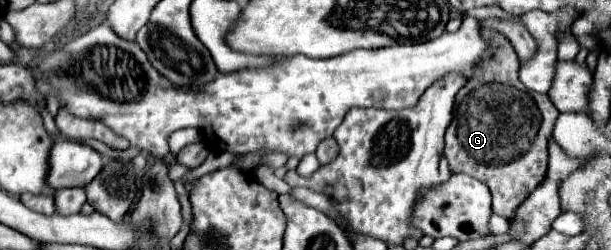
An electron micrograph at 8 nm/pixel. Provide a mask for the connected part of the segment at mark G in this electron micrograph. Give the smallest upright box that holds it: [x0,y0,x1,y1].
[445,27,559,219]

